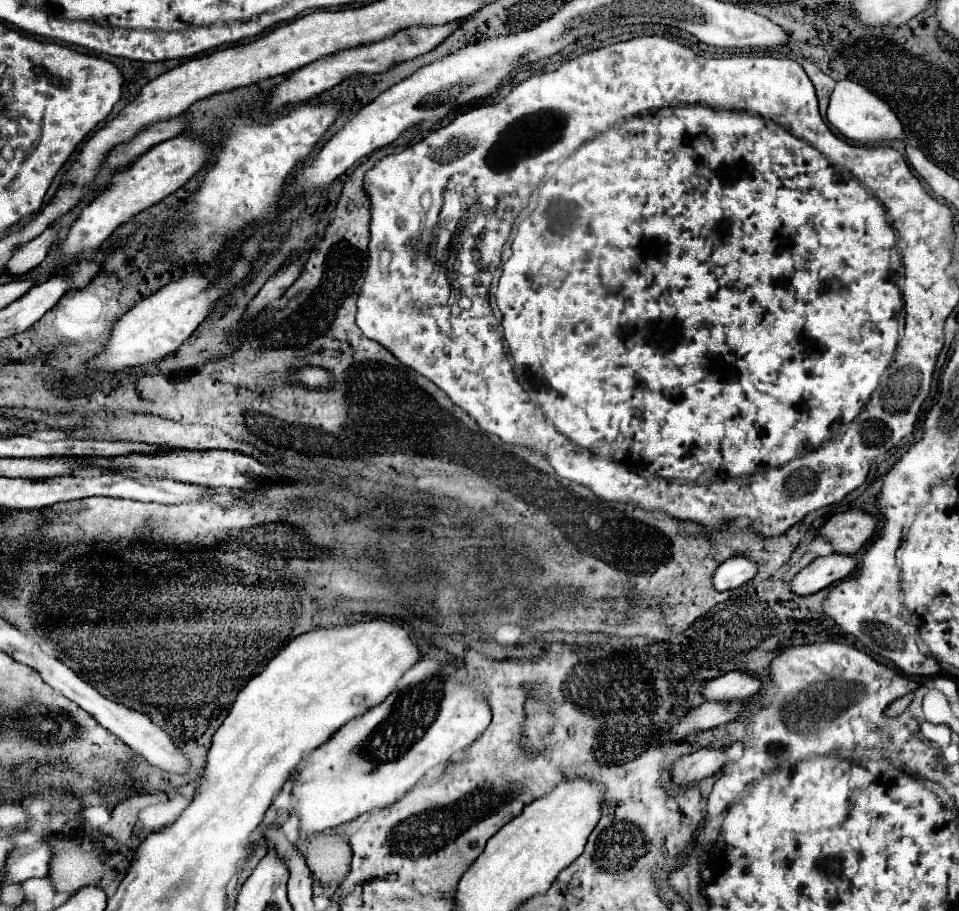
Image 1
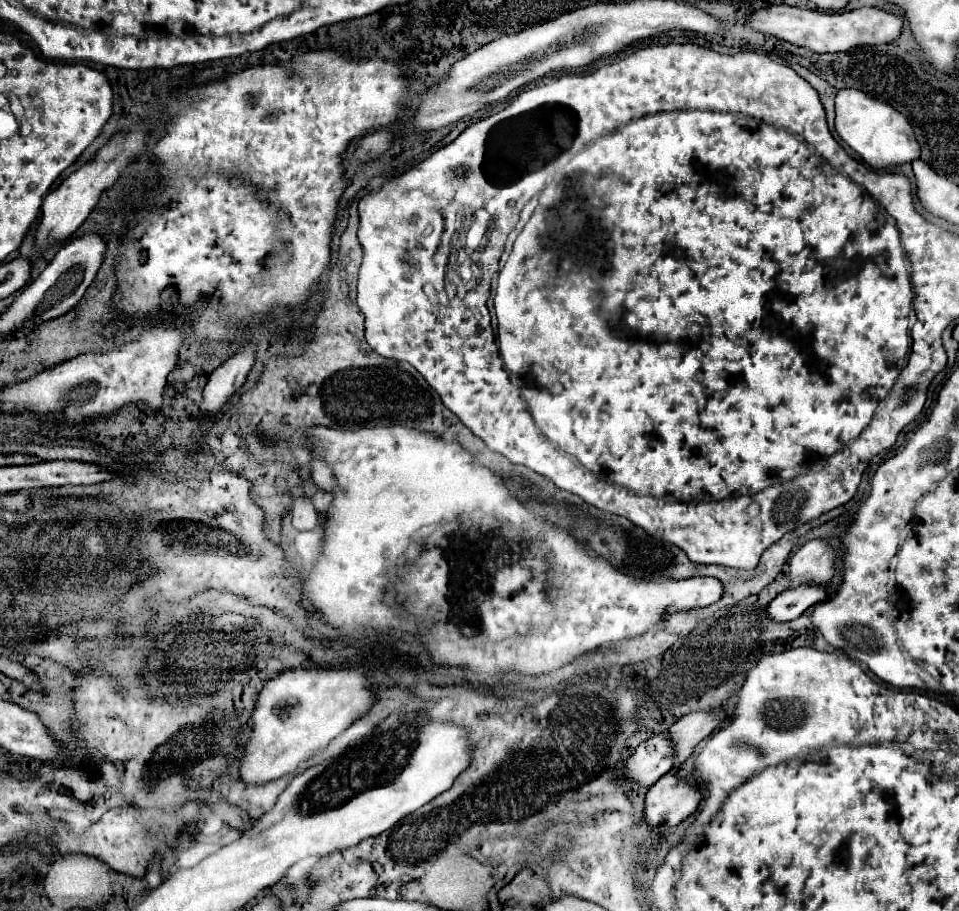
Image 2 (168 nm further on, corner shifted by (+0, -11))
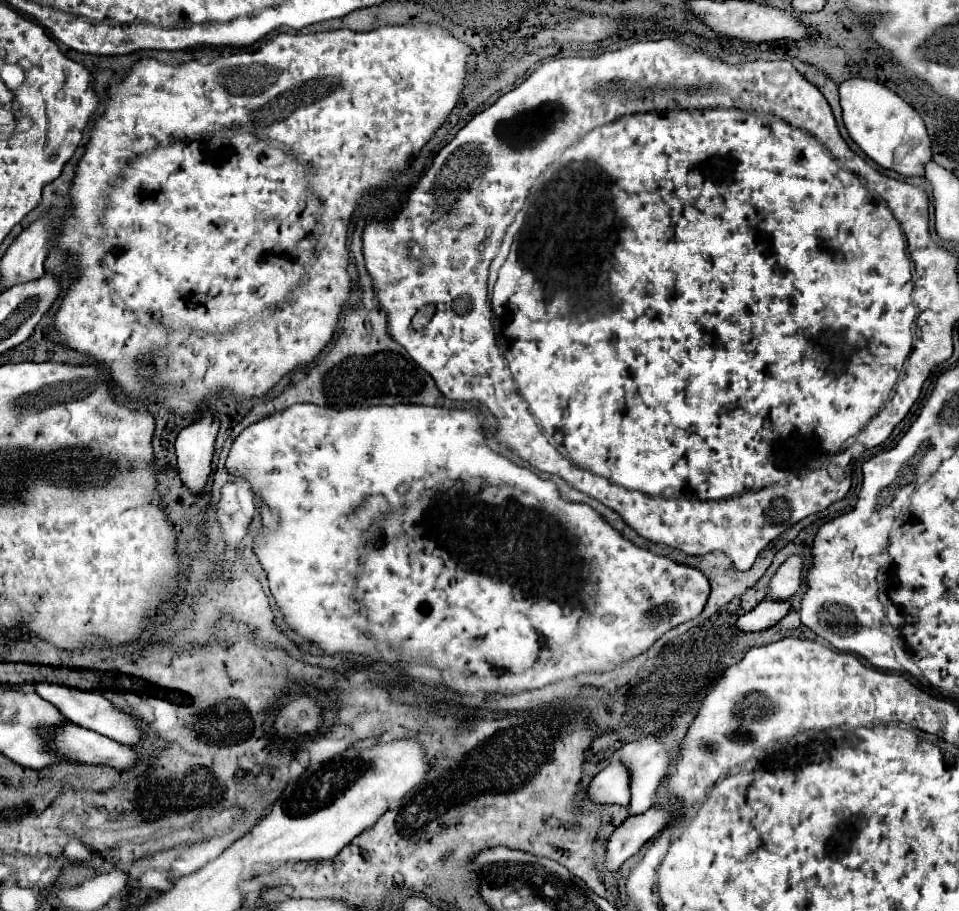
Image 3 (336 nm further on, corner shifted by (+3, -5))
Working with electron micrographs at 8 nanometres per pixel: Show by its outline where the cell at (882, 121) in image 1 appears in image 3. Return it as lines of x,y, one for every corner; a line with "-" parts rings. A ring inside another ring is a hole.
848,79
840,85
840,105
850,137
872,161
904,177
924,175
924,165
932,159
932,139
922,117
902,97
878,81

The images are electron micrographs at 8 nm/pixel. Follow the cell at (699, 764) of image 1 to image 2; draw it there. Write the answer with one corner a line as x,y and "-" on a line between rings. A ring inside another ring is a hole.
671,769
651,785
645,799
645,821
651,829
663,833
689,817
699,807
701,799
701,785
685,781
679,771

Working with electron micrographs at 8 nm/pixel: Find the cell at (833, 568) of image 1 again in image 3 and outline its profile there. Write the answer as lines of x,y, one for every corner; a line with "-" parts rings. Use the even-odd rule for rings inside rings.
764,599
762,603
758,603
750,613
742,615
736,621
736,629
742,633
756,633
756,631
764,631
772,625
776,625
786,613
790,611
790,603
788,601
772,601
772,599

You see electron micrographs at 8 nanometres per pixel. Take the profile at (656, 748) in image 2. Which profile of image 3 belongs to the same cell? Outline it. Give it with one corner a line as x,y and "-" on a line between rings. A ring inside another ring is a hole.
614,761
606,769
602,769
588,787
586,797
594,805
620,805
626,807
630,803
630,785
628,785
628,769

